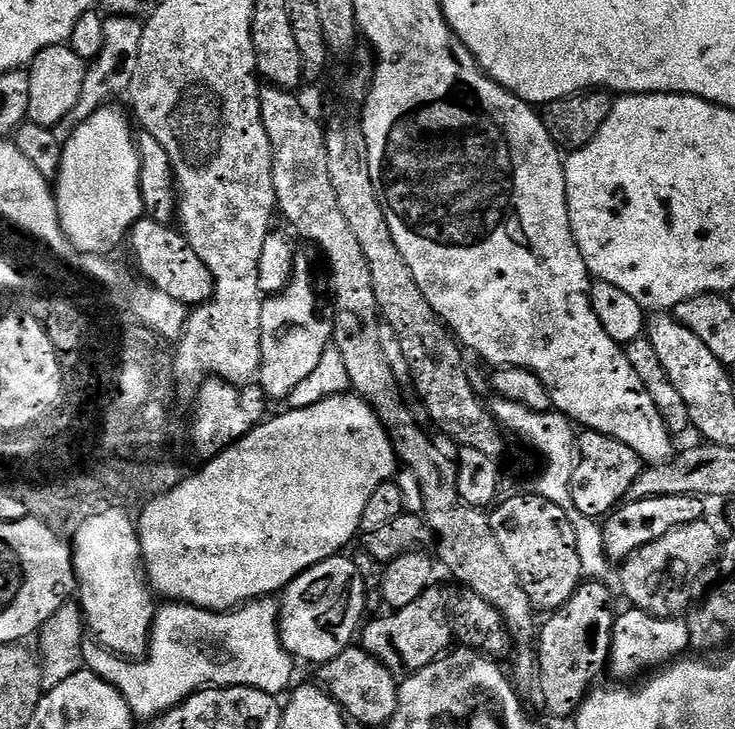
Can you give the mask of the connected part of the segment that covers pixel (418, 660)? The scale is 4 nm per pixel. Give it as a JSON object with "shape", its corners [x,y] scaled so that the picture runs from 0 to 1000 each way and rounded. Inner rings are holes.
{"shape":[[[584,804],[566,824],[551,834],[529,838],[528,842],[529,845],[517,845],[513,850],[502,849],[493,861],[493,886],[527,916],[543,919],[550,915],[555,916],[550,919],[563,923],[585,914],[585,908],[590,908],[616,888],[612,823],[593,804]]]}

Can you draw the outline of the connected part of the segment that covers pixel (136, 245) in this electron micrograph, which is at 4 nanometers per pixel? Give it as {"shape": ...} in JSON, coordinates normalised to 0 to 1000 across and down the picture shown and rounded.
{"shape":[[[192,299],[180,311],[177,336],[185,362],[210,396],[224,401],[231,409],[239,409],[254,420],[271,420],[283,416],[288,409],[288,377],[269,348],[256,336],[249,317],[216,302]]]}

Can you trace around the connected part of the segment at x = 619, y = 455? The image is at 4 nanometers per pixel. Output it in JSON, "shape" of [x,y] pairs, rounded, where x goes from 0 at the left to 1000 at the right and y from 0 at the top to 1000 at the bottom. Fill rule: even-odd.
{"shape":[[[795,590],[788,594],[781,616],[786,630],[778,643],[778,687],[795,708],[822,711],[850,684],[857,667],[869,656],[873,632],[846,606],[816,593]]]}

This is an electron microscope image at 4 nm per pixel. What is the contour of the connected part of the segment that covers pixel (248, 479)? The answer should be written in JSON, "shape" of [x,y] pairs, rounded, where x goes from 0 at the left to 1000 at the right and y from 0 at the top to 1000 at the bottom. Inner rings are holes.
{"shape":[[[469,540],[465,543],[450,543],[444,546],[438,551],[433,551],[427,557],[416,557],[415,560],[397,560],[390,562],[382,571],[376,571],[361,575],[358,579],[348,583],[341,593],[336,593],[328,604],[322,604],[321,608],[314,609],[313,613],[306,615],[299,624],[293,626],[291,630],[282,632],[276,638],[278,643],[273,647],[267,647],[263,653],[252,652],[246,657],[245,664],[239,671],[231,672],[230,676],[214,680],[211,684],[203,684],[195,694],[196,704],[188,708],[188,728],[190,733],[190,748],[196,754],[196,778],[201,786],[201,798],[207,804],[208,813],[216,815],[218,812],[223,816],[222,822],[229,826],[244,826],[248,829],[263,829],[267,834],[284,834],[288,840],[307,840],[312,837],[320,837],[344,823],[355,820],[370,820],[377,815],[385,813],[386,808],[397,800],[403,791],[408,790],[419,779],[426,779],[429,774],[438,772],[439,768],[448,768],[449,764],[467,759],[468,750],[478,743],[479,739],[486,739],[487,731],[490,730],[490,717],[493,716],[493,700],[498,700],[498,689],[503,689],[503,678],[509,678],[509,672],[514,672],[514,667],[520,667],[524,661],[535,657],[533,646],[541,642],[541,627],[539,624],[539,613],[533,610],[533,602],[528,598],[527,588],[522,587],[522,580],[518,579],[510,561],[506,560],[505,554],[501,554],[494,545],[483,540]]]}

